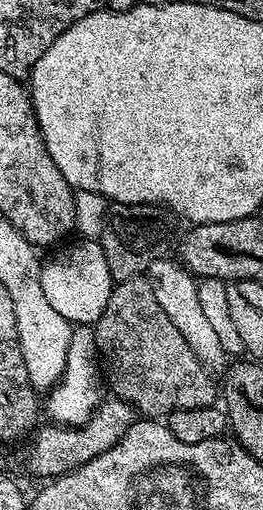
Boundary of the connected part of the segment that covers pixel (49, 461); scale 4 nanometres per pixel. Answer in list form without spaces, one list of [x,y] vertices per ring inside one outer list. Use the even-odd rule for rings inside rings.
[[[110,396],[101,401],[82,425],[58,428],[56,424],[49,423],[46,429],[38,428],[35,433],[37,442],[34,443],[33,454],[29,457],[29,469],[35,476],[45,477],[41,479],[52,479],[68,470],[78,469],[83,463],[95,459],[95,455],[103,455],[103,451],[115,447],[115,443],[119,443],[119,439],[123,439],[125,432],[133,426],[134,420],[133,406],[119,397]]]

